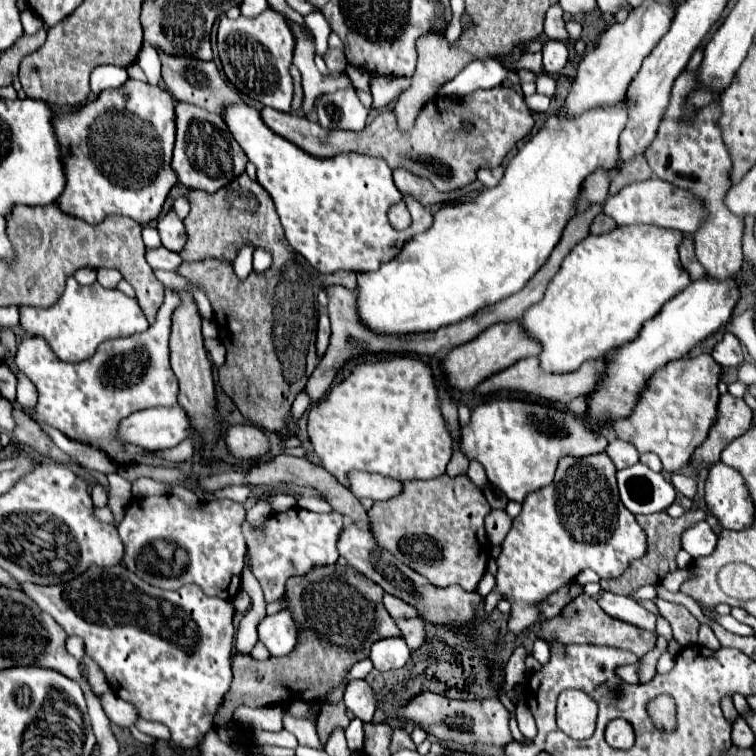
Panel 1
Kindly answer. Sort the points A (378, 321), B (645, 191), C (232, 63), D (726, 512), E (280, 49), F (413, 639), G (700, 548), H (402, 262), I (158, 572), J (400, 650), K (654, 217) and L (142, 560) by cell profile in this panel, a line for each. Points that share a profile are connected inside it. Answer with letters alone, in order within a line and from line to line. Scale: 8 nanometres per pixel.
A H
B K
C E
D
F
G
I L
J

